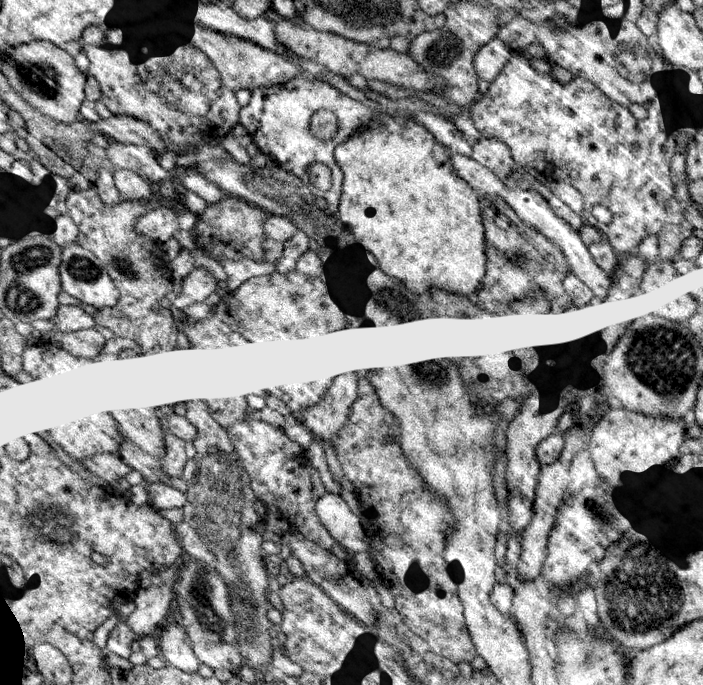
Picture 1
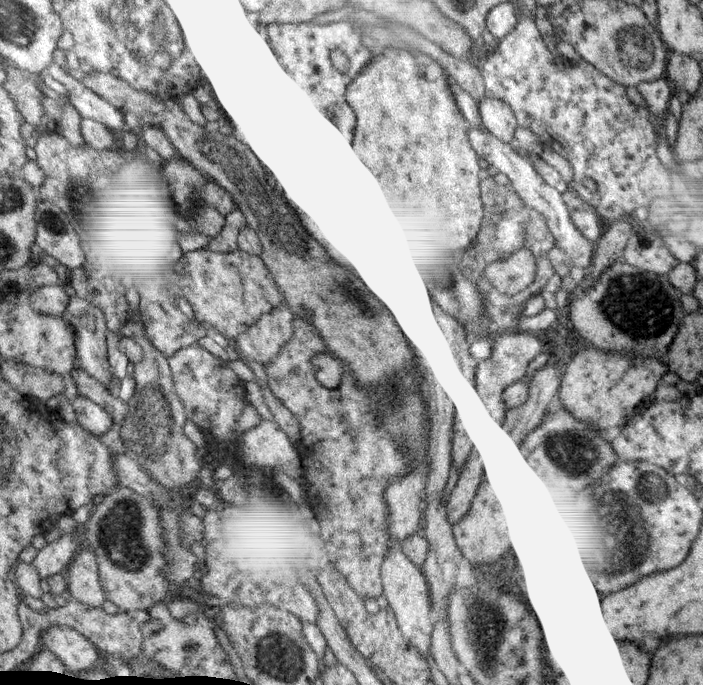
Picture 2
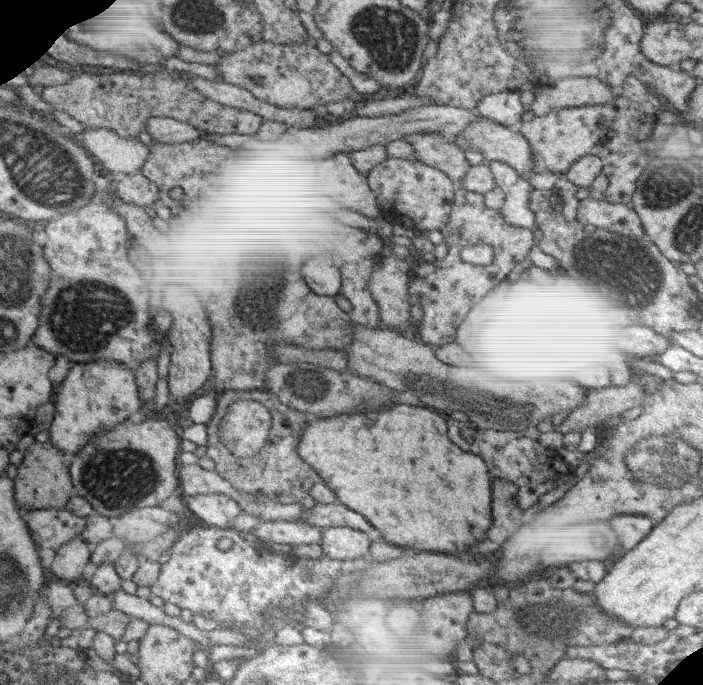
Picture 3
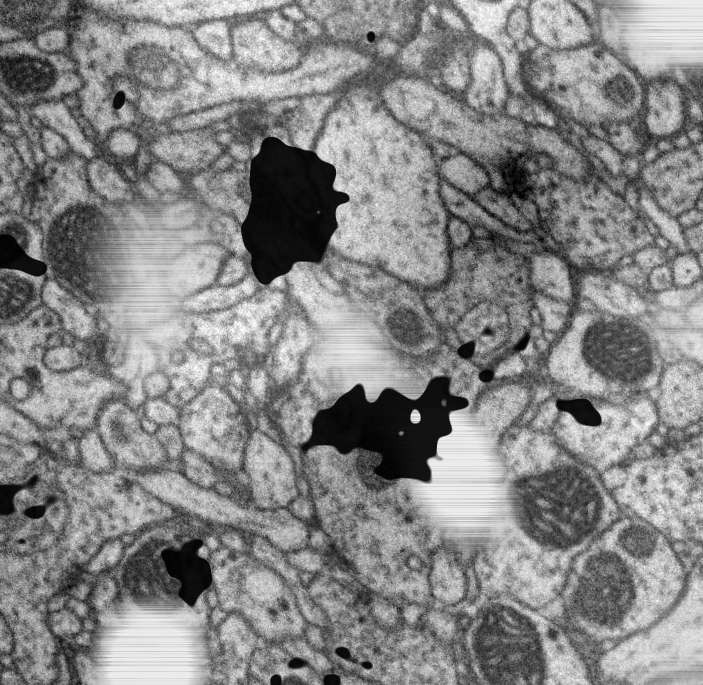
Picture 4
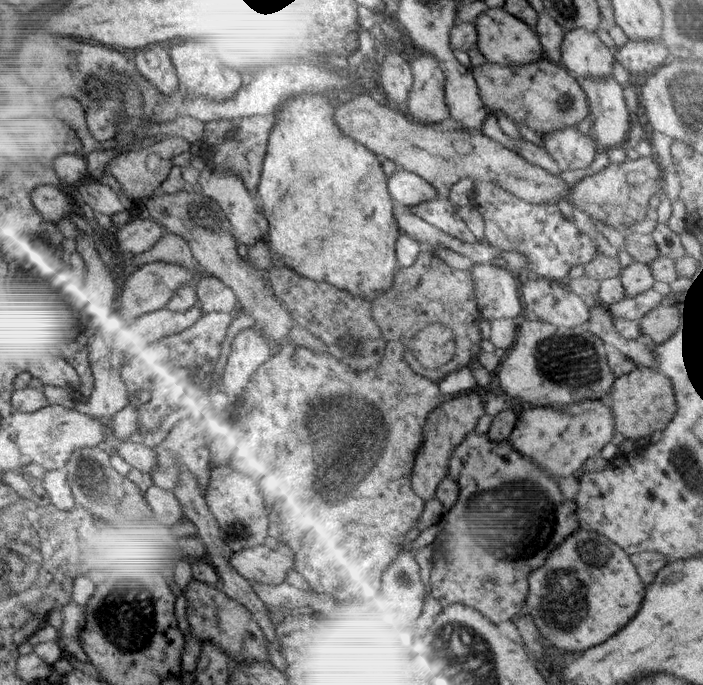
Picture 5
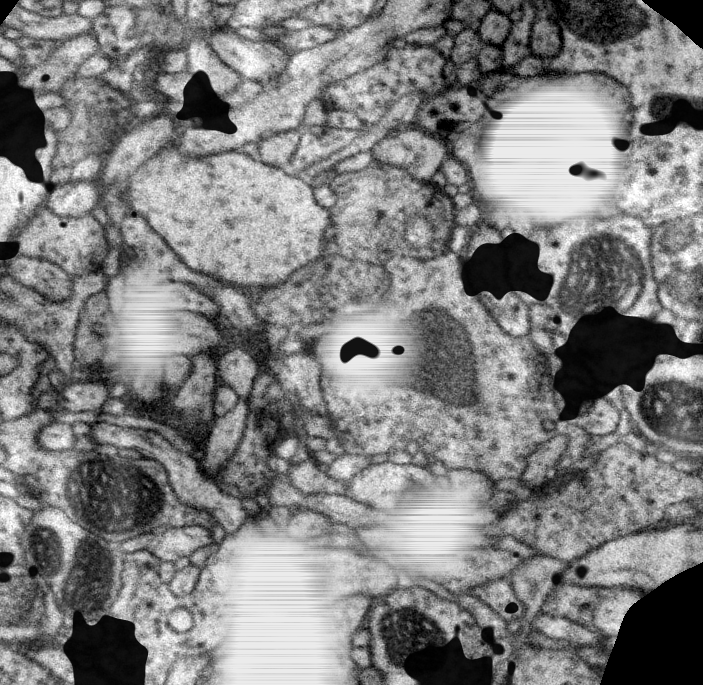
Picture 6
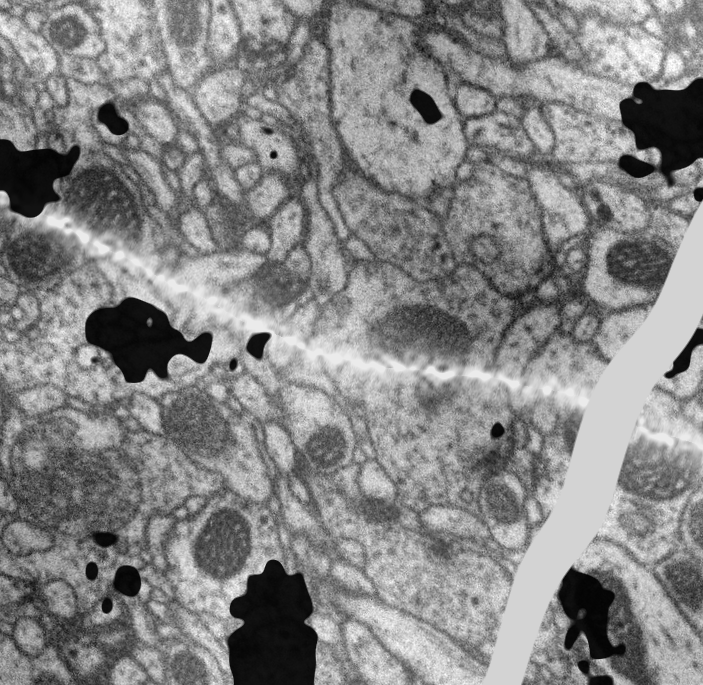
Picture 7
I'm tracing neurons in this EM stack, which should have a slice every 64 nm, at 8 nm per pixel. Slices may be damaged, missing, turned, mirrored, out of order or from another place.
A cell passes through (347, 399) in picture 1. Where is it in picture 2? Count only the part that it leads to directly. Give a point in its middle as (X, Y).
(259, 343)

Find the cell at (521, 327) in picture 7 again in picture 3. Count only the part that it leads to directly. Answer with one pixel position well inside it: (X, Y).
(191, 367)

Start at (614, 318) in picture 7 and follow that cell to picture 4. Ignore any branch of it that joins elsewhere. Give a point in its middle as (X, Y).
(600, 434)

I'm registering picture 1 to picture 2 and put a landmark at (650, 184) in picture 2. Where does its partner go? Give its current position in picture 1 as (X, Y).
(660, 206)

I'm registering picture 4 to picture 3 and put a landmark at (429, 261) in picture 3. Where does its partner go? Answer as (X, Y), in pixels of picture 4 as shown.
(242, 369)

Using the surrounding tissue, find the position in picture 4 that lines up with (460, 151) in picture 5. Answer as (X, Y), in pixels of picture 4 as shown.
(513, 133)

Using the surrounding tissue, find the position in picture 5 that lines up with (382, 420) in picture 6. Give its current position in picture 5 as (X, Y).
(262, 437)

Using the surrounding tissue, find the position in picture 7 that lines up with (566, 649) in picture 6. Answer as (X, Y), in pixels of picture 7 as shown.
(321, 664)

